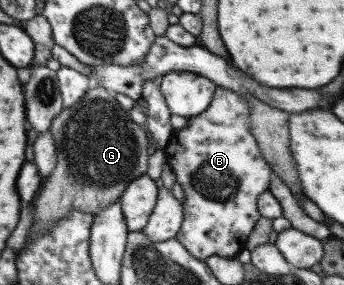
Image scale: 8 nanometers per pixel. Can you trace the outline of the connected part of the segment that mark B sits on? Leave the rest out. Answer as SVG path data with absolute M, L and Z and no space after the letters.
M218 86L210 106L198 116L187 118L186 126L174 130L171 140L163 147L165 163L171 166L186 198L183 204L183 223L175 238L197 260L205 262L212 256L236 258L261 217L257 200L260 194L269 190L274 172L252 134L249 114L249 102L244 97Z

